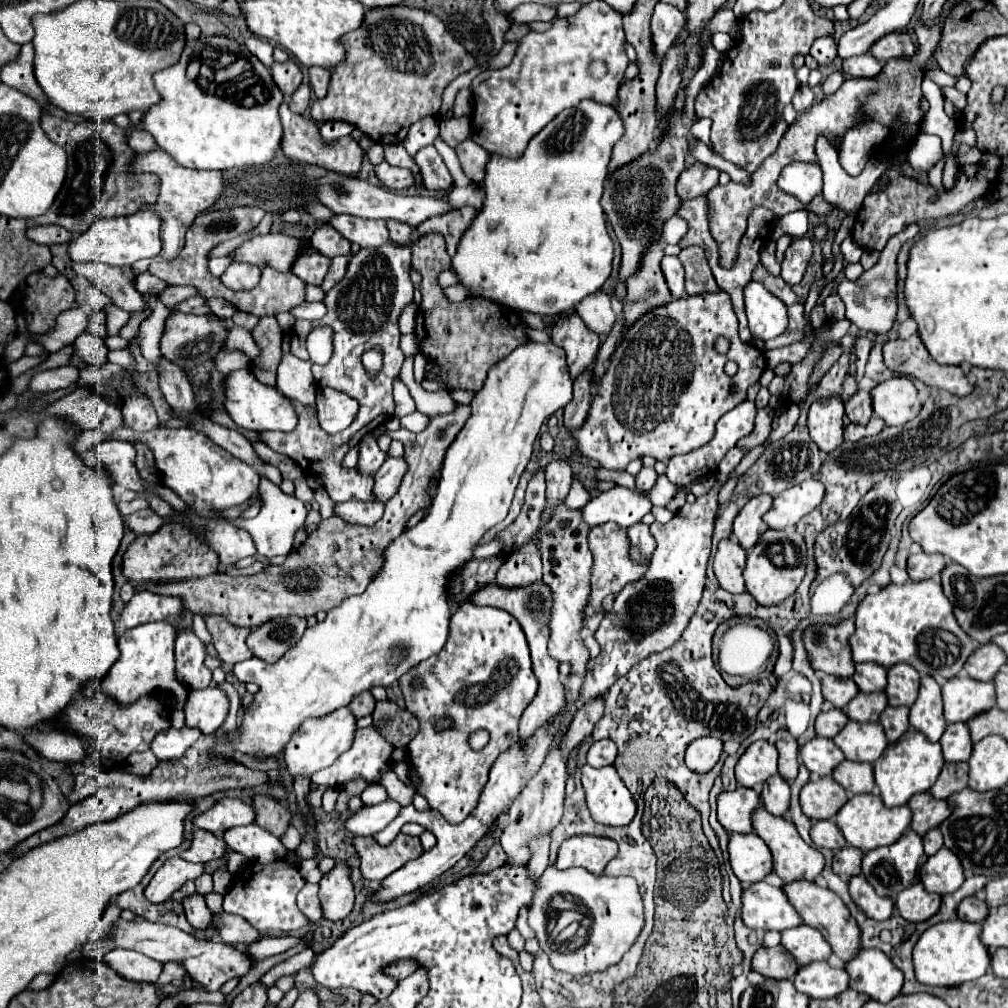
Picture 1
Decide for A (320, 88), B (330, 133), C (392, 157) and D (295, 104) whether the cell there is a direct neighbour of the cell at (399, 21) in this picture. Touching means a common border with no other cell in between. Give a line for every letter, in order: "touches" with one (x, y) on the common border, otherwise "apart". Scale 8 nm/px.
A: touches (328, 88)
B: touches (338, 120)
C: touches (392, 143)
D: touches (310, 107)

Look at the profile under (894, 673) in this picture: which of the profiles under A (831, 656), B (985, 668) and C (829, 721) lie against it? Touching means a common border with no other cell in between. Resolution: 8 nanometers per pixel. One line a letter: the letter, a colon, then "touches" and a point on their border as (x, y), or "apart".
A: apart
B: apart
C: apart

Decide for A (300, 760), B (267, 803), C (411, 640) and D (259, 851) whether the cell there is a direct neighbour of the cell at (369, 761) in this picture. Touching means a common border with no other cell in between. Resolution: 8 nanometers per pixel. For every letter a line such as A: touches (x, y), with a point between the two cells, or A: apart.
A: touches (337, 756)
B: apart
C: apart
D: apart

